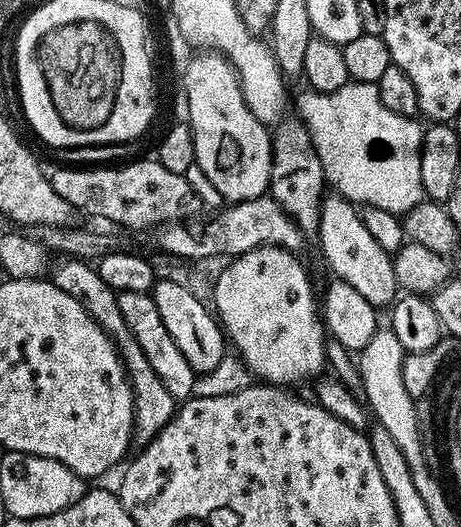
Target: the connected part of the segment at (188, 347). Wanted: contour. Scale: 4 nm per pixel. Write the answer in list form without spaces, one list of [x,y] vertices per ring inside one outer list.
[[[159,279],[152,293],[156,302],[156,310],[160,310],[160,318],[164,318],[164,326],[168,326],[168,334],[180,346],[180,354],[188,358],[188,366],[196,374],[213,370],[223,358],[228,355],[228,340],[224,329],[216,319],[215,313],[197,300],[191,289],[180,286],[179,283]]]

